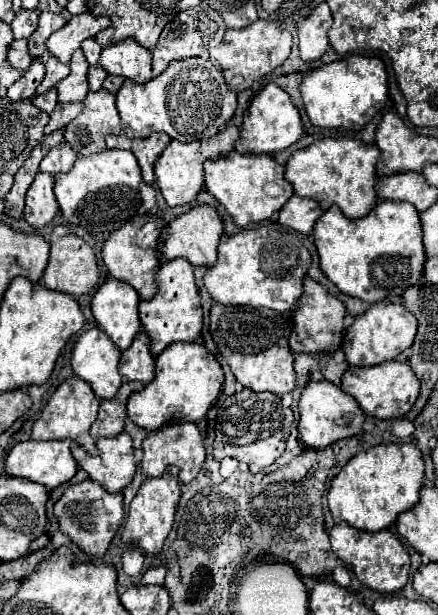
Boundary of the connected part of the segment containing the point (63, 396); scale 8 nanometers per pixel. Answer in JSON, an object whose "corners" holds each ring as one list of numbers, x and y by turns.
{"corners":[[70,377,68,381,64,381,56,393,48,399,46,409,42,411,40,419,34,423,32,427,32,439,36,441,50,441,50,439,74,439,78,441,88,453,98,451,96,441,90,435,90,425,96,421,98,415,98,405,100,399,94,395,90,383,78,379,78,377]]}

